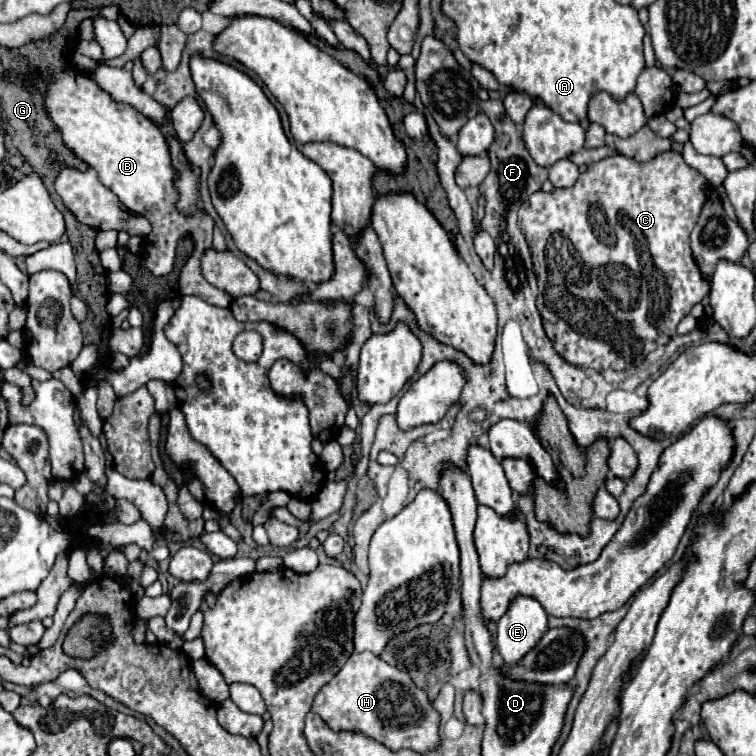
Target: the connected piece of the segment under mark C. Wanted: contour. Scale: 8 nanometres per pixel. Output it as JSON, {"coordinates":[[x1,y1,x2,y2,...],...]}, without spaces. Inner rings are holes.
{"coordinates":[[664,152,664,154,658,154,654,160,642,164,642,162,636,162,632,158,626,158,626,156,610,156,606,160,600,160,598,164,590,164,588,170,584,174,580,174,578,182,572,186,572,188,556,188,554,192,546,194,542,190,534,192,518,210,518,222,520,222,520,228,526,236,526,242,528,242,528,248,532,252,532,262,534,262,534,272,536,272,536,278,538,278,538,310,540,310,540,316,542,316,542,324,544,324,544,330,546,330,546,336,552,340,554,344,554,350,568,362,568,364,574,364,574,366,580,366,580,368,592,368,592,370,606,370,606,368,616,368,616,370,622,370,622,368,628,368,632,364,640,364,648,352,656,350,658,346,662,344,668,344,672,340,672,336,676,334,676,326,678,322,690,314,692,306,702,302,702,298,710,292,710,282,702,278,694,258,692,258,692,250,690,250,690,232,692,228,696,226,698,222,698,216,700,216,700,210,706,202,706,196,708,196,708,188,710,184,706,182,706,178,690,168,682,154,680,152],[610,230,614,232,616,236,616,244,610,246]]}

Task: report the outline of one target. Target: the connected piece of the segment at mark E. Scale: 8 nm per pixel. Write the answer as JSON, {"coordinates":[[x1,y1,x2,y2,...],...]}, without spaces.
{"coordinates":[[520,596,496,622,496,646,506,666,516,666,548,630,548,616,538,600]]}

